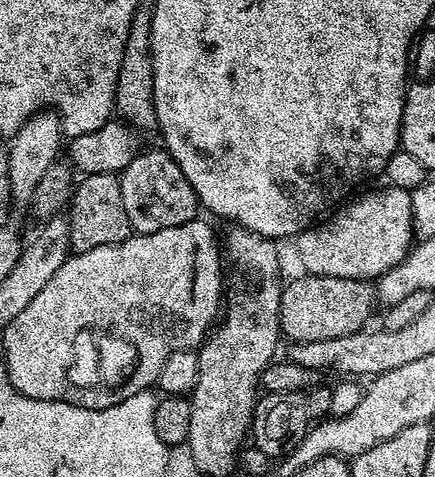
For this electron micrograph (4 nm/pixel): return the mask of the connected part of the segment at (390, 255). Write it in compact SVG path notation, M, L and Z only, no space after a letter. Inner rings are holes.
M397 186L383 189L372 190L357 202L344 204L349 206L341 205L329 222L313 224L295 235L296 254L307 273L376 280L406 257L414 245L411 193Z

